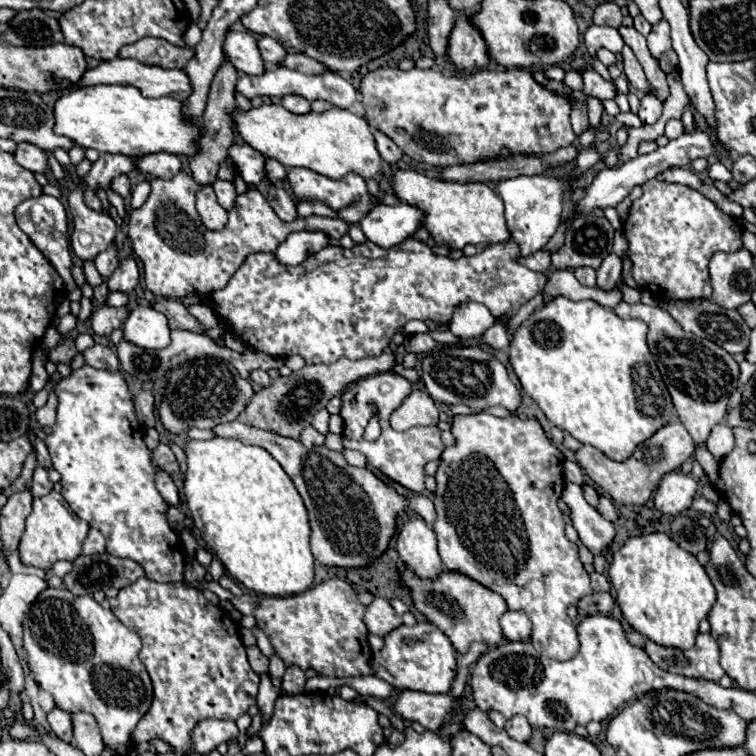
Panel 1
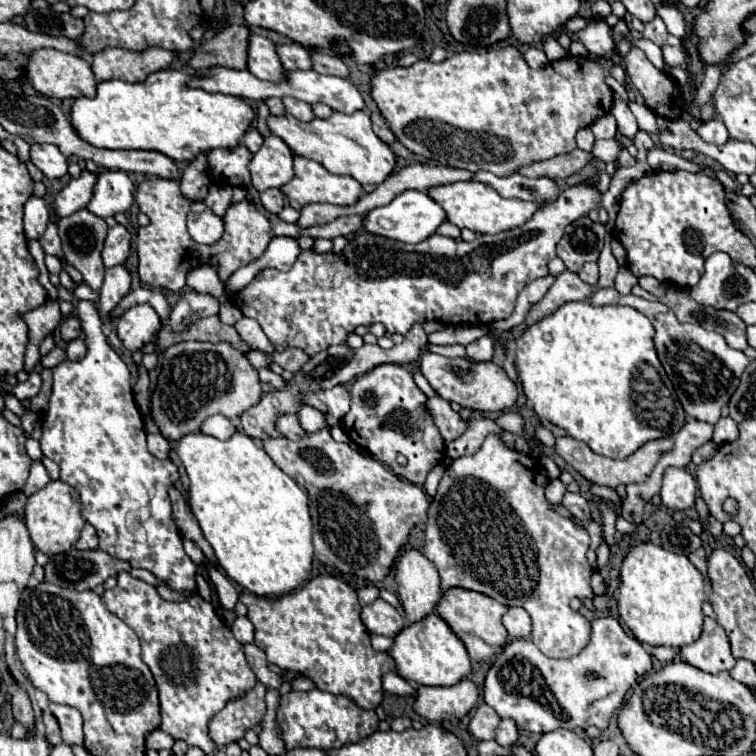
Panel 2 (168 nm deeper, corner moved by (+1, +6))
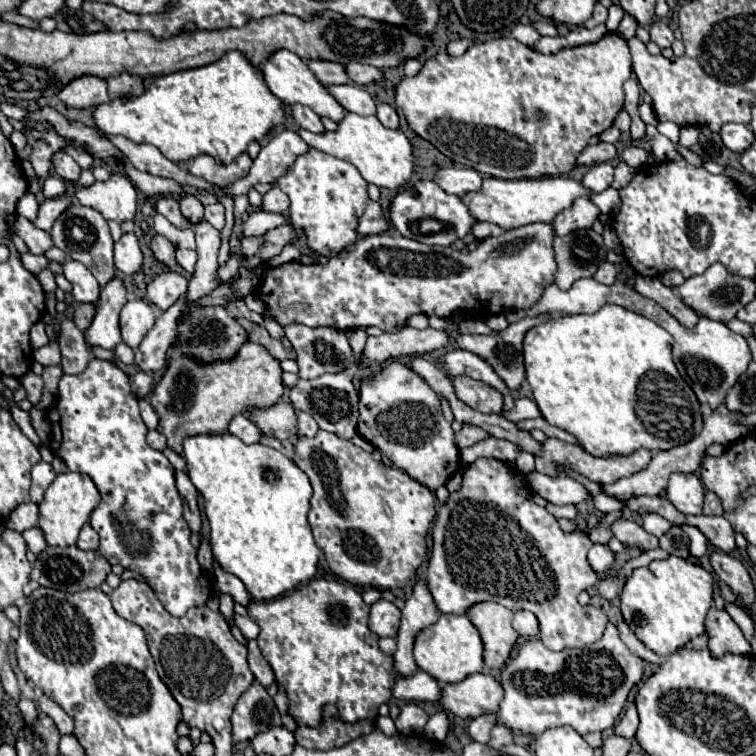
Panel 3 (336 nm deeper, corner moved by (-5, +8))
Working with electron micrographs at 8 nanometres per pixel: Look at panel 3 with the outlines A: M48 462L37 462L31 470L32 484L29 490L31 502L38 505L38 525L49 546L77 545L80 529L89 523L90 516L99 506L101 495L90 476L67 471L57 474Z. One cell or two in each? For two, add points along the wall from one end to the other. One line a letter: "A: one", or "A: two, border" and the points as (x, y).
A: two, border (57, 474), (43, 493), (39, 505)

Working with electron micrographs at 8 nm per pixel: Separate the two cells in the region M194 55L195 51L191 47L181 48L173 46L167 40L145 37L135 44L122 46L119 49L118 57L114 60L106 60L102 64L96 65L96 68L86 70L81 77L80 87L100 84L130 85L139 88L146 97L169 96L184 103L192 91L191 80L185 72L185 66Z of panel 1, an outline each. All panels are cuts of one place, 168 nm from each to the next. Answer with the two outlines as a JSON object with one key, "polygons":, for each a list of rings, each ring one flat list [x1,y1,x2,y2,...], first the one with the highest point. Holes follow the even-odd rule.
{"polygons":[[[145,37,135,44,122,46,119,58,137,60,146,66,156,66,164,69,185,69,189,60,195,55,191,47,181,48,173,46,167,40]],[[116,57,114,60,106,60,102,64,96,65,96,68,88,69,81,77,80,87,98,86,100,84,122,84,135,86,141,90,146,97,159,98,169,96,187,101,192,91,191,80,185,69,164,69,156,66,146,66,140,64,137,60]]]}

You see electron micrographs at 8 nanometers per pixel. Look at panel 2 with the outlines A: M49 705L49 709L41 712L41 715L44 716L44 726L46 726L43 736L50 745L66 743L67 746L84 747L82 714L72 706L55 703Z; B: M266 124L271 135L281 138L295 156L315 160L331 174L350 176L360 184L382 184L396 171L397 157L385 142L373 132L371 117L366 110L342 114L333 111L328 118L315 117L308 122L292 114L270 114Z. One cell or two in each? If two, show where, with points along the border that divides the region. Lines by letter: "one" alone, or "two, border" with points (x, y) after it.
A: two, border (49, 709), (58, 722), (63, 742)
B: one

